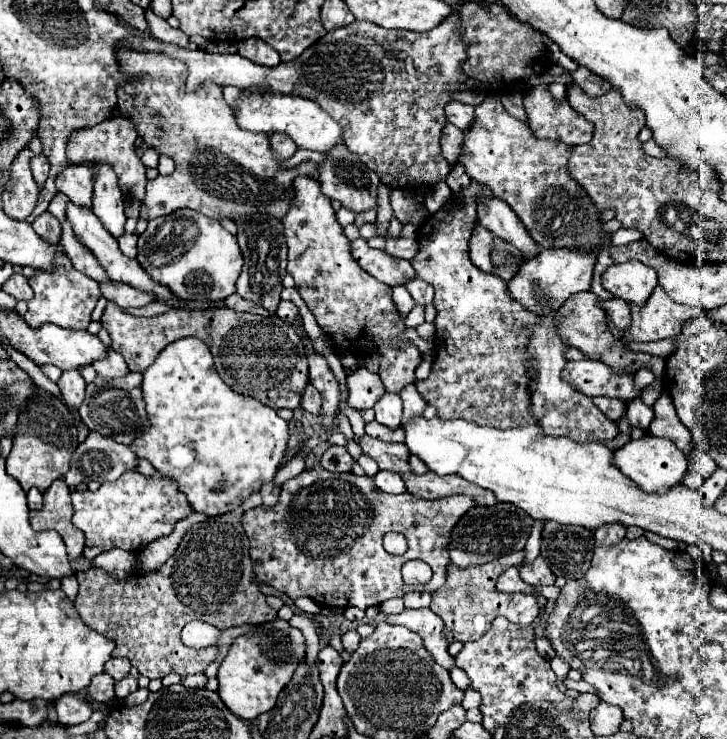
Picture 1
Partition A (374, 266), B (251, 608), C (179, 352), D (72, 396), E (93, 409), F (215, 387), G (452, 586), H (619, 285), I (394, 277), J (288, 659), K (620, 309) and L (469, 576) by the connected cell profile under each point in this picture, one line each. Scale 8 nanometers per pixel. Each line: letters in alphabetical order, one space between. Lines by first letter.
A I
B
C F
D
E
G L
H
J
K

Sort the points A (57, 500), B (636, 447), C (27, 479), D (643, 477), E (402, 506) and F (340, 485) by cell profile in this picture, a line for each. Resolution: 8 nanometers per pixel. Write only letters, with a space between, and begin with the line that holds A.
A
B D
C
E F

